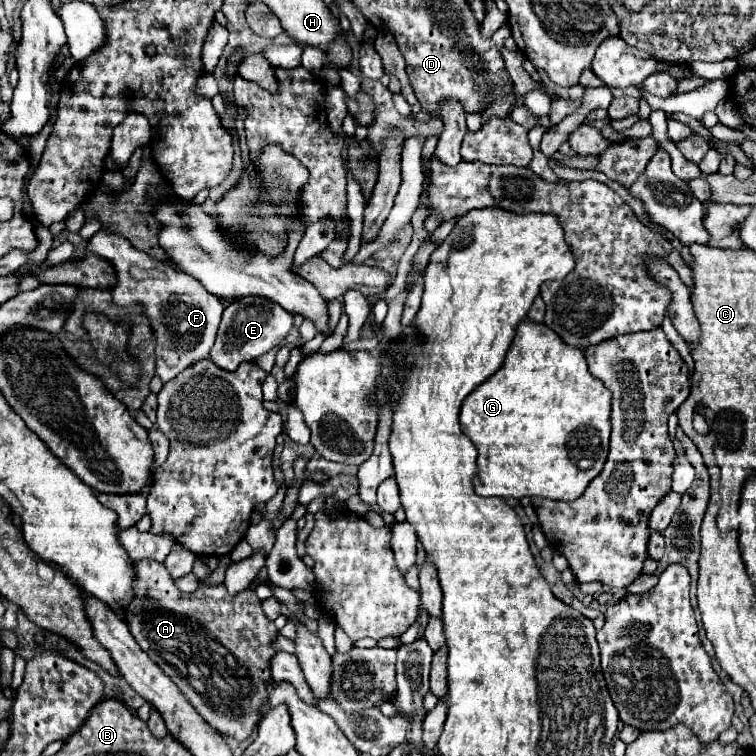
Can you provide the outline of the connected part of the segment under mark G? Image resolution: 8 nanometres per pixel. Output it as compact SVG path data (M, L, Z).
M521 321L503 367L483 381L461 407L461 429L479 451L479 473L473 481L475 493L503 499L539 495L555 501L575 501L601 473L603 463L607 461L611 433L609 415L611 391L587 371L583 351L563 343L559 335L543 323Z

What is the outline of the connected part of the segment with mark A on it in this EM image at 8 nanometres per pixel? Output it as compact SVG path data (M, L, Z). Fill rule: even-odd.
M151 559L135 563L135 599L127 613L129 629L143 651L169 675L189 703L201 713L201 717L215 727L221 735L233 739L247 739L259 723L259 705L267 701L267 681L271 679L271 659L279 653L273 643L277 639L277 627L265 617L261 601L253 589L239 595L229 595L223 585L197 587L193 593L181 593L165 567Z

